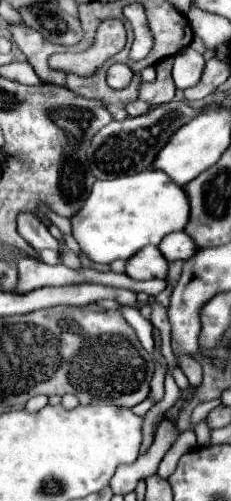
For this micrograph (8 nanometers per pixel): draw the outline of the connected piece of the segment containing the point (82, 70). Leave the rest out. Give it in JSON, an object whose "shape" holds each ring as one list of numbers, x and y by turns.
{"shape":[[106,19,100,23,96,31,94,43,82,53,56,53,50,57,50,65,54,69,62,69,66,73,90,75,98,67,104,65,110,57,122,51,126,45,126,29,120,19]]}

